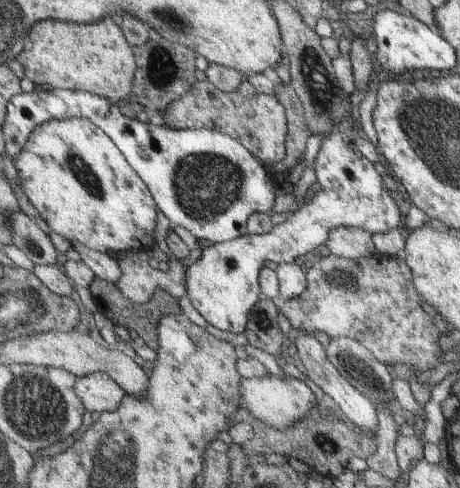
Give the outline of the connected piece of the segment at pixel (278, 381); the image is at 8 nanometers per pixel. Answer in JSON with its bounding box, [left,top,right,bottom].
[238,374,316,431]

